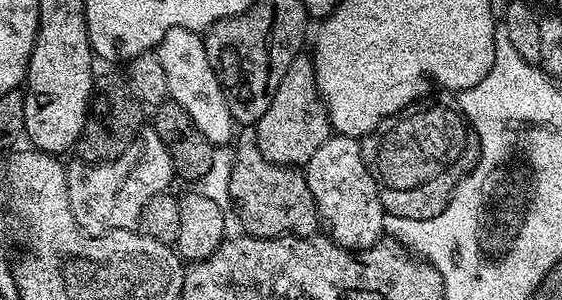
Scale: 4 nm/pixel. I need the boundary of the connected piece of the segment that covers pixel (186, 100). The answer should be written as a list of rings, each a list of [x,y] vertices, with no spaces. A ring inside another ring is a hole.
[[[174,27],[169,29],[169,33],[165,33],[165,37],[161,37],[157,54],[161,69],[165,69],[168,96],[174,103],[181,105],[181,109],[185,109],[189,117],[193,117],[193,121],[210,143],[227,145],[231,139],[233,120],[221,85],[213,73],[213,65],[209,65],[202,38],[184,27]]]

